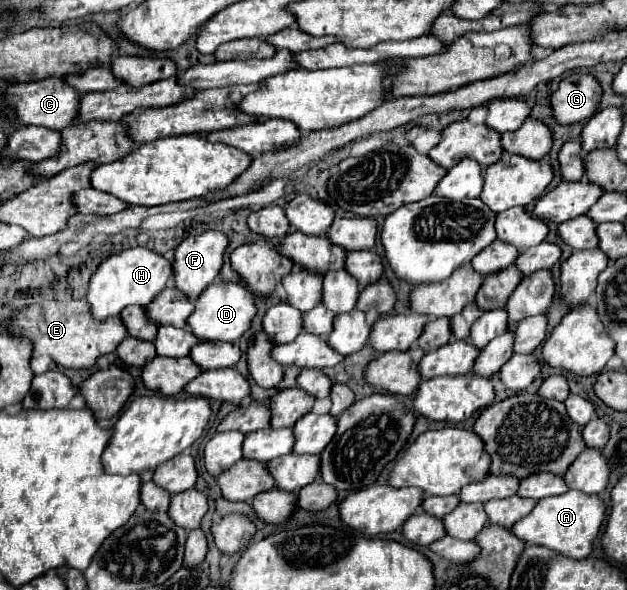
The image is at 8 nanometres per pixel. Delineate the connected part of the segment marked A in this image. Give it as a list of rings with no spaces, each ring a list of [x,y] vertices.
[[[568,490],[566,494],[538,500],[534,510],[512,526],[512,532],[526,544],[552,548],[554,552],[566,558],[582,560],[592,552],[592,542],[600,532],[600,526],[604,522],[604,512],[606,506],[598,496],[588,496],[584,492]]]

